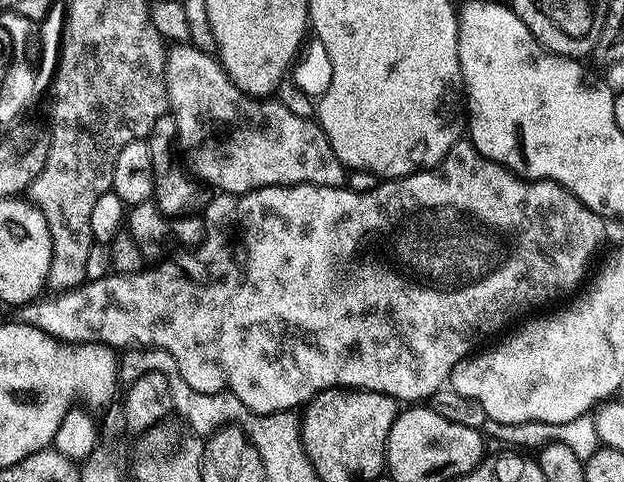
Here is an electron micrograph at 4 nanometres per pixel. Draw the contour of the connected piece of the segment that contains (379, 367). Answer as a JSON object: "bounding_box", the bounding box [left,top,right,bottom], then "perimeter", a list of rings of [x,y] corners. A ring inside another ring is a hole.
{"bounding_box":[21,140,603,414],"perimeter":[[[460,140],[453,144],[453,148],[449,148],[443,161],[434,170],[423,170],[419,174],[410,174],[408,178],[383,180],[376,190],[360,194],[343,186],[309,184],[266,186],[238,196],[216,193],[208,201],[205,211],[203,240],[194,248],[188,249],[191,250],[188,254],[179,254],[176,258],[164,257],[155,264],[160,266],[155,266],[152,270],[144,268],[137,274],[112,272],[107,277],[87,282],[76,290],[65,290],[51,296],[55,298],[40,297],[34,304],[22,307],[21,318],[24,323],[35,326],[57,343],[98,344],[112,348],[131,348],[138,344],[143,348],[169,352],[169,356],[173,356],[177,364],[179,375],[185,380],[185,384],[189,384],[189,388],[202,394],[217,394],[226,387],[253,414],[276,414],[282,410],[295,412],[306,407],[316,394],[331,392],[336,388],[383,394],[387,399],[398,400],[400,403],[403,401],[403,404],[419,404],[444,389],[453,367],[476,348],[482,347],[486,338],[494,339],[516,320],[535,312],[530,310],[535,310],[538,306],[550,307],[560,301],[558,298],[566,290],[574,291],[574,286],[583,277],[588,277],[587,265],[590,264],[595,249],[603,242],[603,222],[600,215],[594,214],[587,206],[582,206],[562,186],[555,182],[532,182],[516,178],[510,170],[503,169],[496,162],[490,162],[488,158],[482,158],[470,141]]]}

